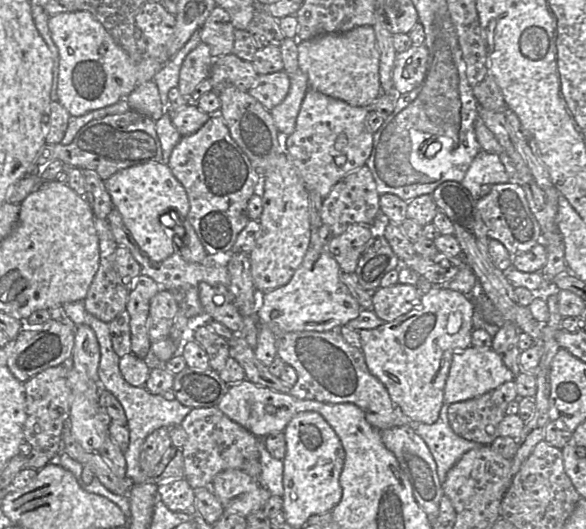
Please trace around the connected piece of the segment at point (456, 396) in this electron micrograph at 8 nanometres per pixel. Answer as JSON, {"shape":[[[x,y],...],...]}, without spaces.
{"shape":[[[469,346],[453,354],[449,374],[444,389],[444,403],[456,402],[479,397],[505,382],[514,380],[514,374],[505,366],[501,357],[492,349]]]}

